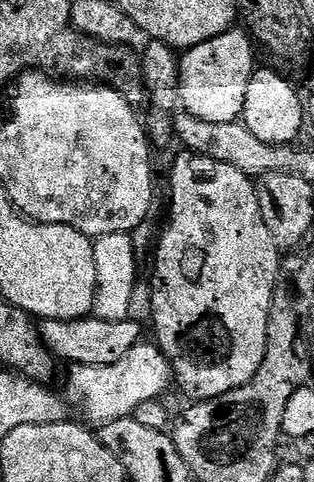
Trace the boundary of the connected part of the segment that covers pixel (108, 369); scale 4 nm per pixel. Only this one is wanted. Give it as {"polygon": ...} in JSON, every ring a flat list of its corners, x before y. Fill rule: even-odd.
{"polygon":[[150,345,134,346,125,352,125,356,121,356,121,360,117,360,117,364,70,367,67,394,72,404,88,418,88,423,102,424,118,418,130,418,139,405,162,399,168,393,173,382,171,365,159,351,158,345]]}

